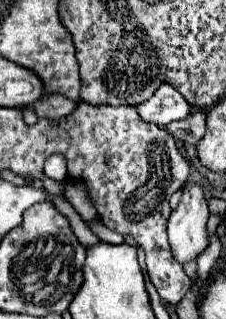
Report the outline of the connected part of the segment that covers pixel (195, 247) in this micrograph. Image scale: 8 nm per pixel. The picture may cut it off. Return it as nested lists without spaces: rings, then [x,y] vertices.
[[[189,182],[183,188],[183,198],[179,208],[171,212],[169,218],[169,244],[171,254],[179,264],[187,264],[199,258],[199,254],[207,248],[207,200],[199,184]]]

